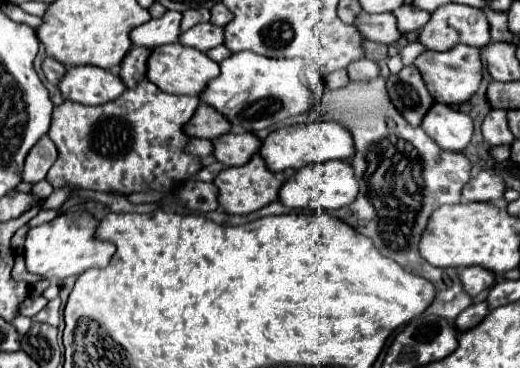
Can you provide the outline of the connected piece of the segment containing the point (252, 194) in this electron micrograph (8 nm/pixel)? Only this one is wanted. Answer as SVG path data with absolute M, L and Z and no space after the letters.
M257 153L257 155L253 155L253 159L247 165L223 169L215 177L213 183L219 187L219 205L223 207L225 213L229 213L229 215L247 215L247 213L253 213L253 211L277 201L279 189L293 175L295 175L295 171L281 171L281 173L269 171L263 157Z

